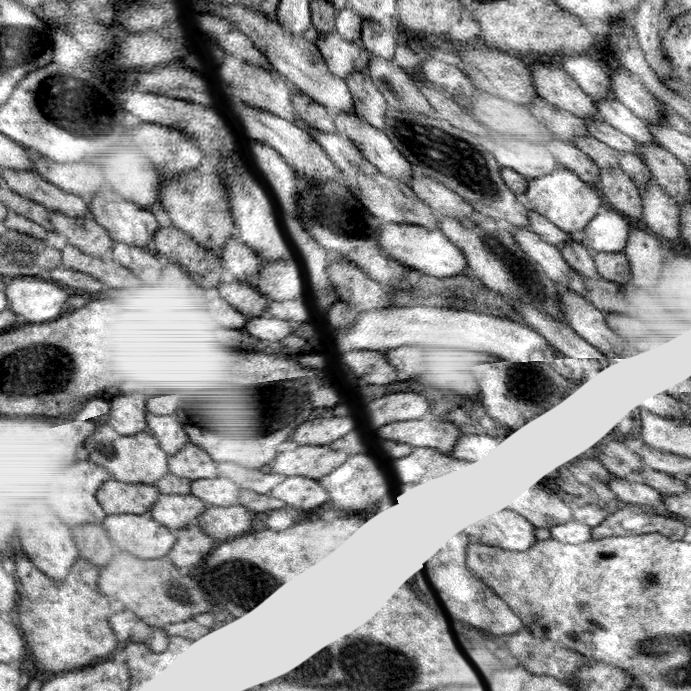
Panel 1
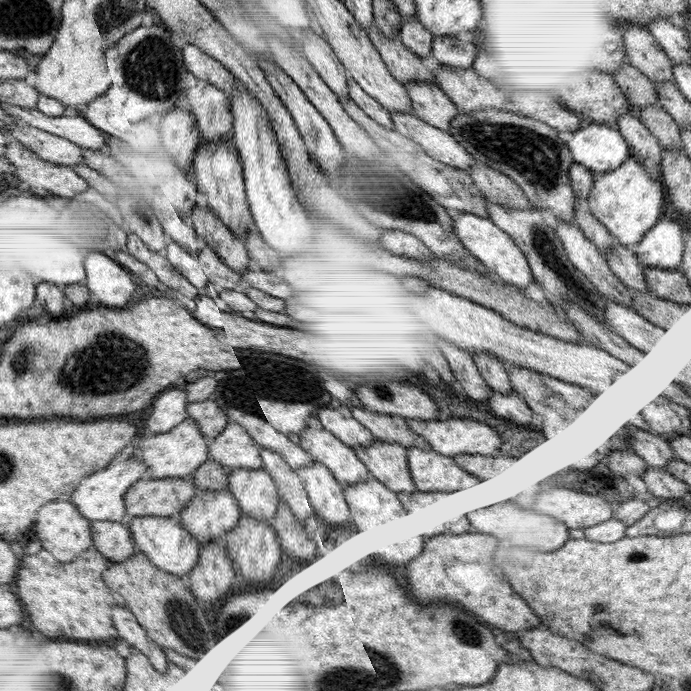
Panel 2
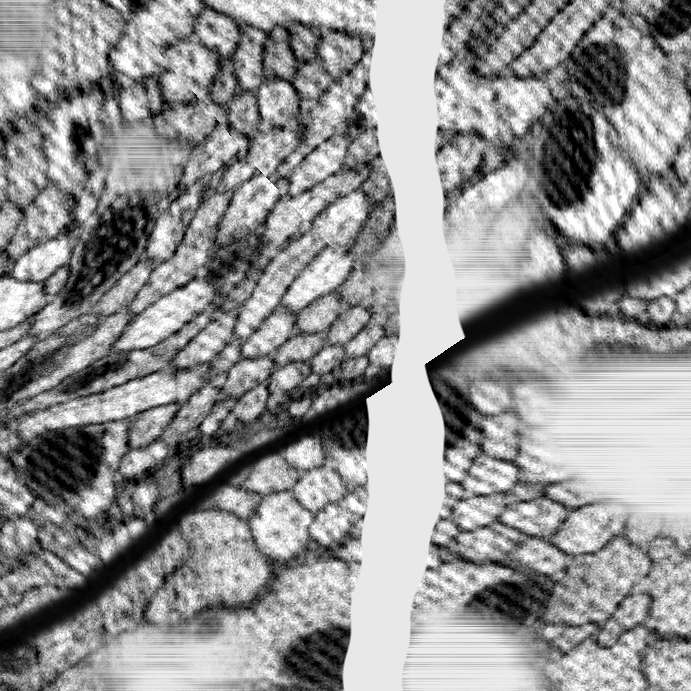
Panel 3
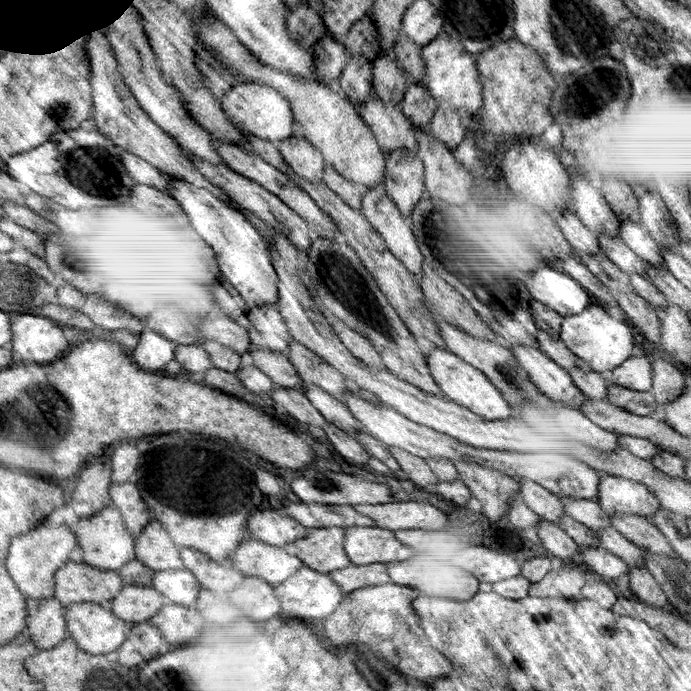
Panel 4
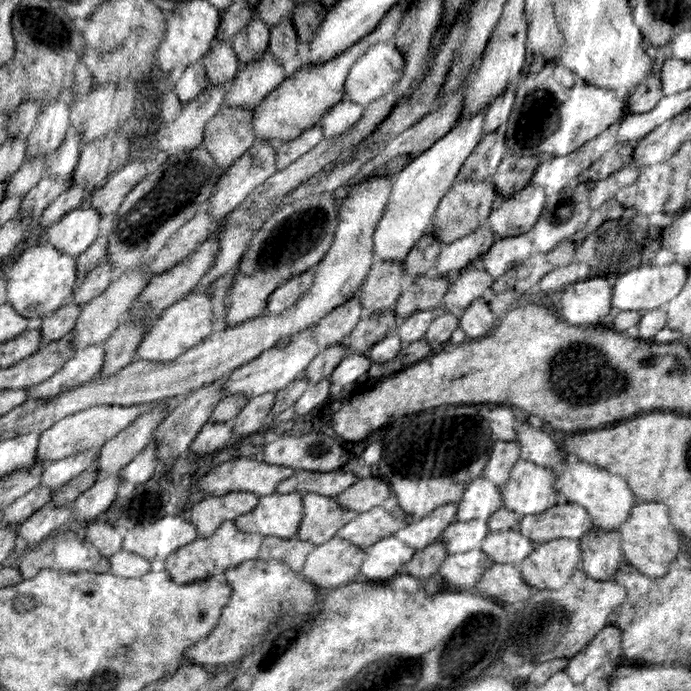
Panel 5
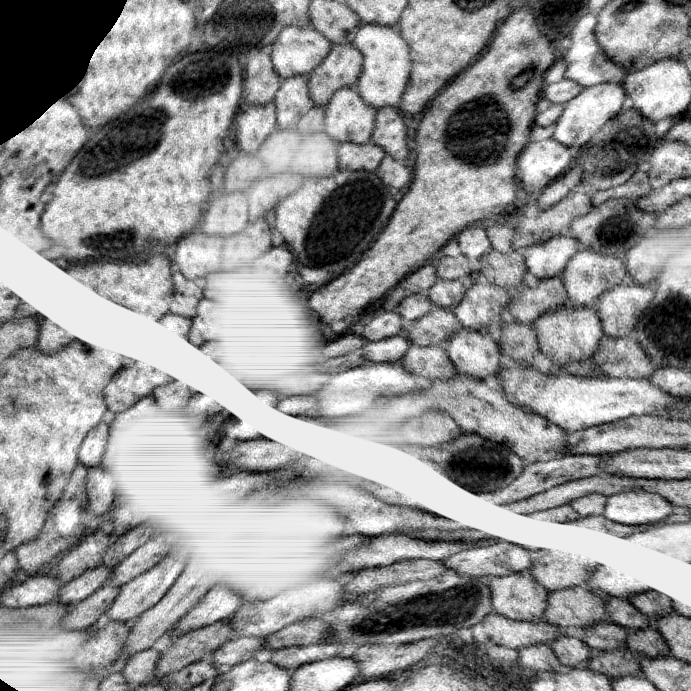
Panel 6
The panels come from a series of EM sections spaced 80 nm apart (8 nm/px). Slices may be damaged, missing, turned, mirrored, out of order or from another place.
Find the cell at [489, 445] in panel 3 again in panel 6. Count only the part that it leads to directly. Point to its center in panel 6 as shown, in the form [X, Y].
[350, 157]

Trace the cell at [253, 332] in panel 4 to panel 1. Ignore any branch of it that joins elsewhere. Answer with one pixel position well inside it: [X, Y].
[290, 282]

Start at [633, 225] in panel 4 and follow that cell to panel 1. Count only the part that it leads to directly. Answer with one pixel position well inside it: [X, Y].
[610, 110]

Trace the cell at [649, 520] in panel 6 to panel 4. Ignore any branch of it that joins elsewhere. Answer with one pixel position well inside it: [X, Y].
[255, 108]

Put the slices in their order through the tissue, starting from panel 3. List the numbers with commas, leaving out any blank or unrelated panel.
3, 1, 2, 4, 5, 6

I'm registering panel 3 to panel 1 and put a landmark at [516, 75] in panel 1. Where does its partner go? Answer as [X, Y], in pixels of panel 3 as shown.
[15, 149]

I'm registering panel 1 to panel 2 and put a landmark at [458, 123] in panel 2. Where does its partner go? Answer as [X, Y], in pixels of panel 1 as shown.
[386, 115]

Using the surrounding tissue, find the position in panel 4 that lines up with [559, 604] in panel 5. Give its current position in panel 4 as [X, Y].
[95, 669]

